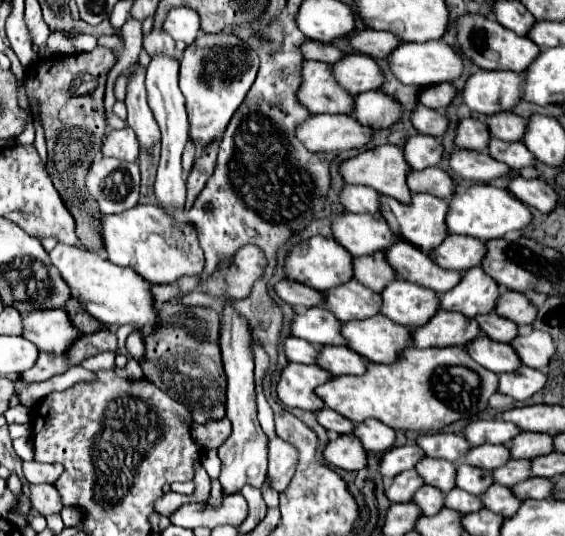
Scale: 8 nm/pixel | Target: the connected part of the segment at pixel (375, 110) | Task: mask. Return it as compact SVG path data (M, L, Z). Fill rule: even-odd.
M368 91L354 97L354 117L372 129L388 129L402 119L402 105L384 91Z

